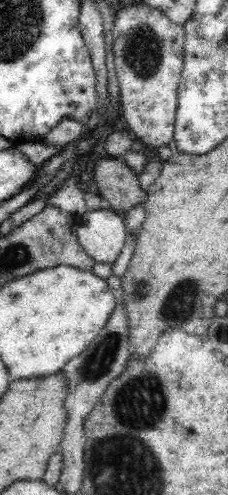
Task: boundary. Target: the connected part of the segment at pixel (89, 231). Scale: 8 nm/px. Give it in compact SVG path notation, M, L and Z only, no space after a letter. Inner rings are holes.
M106 205L82 215L82 225L78 227L78 241L94 263L114 265L124 249L126 235L128 231L122 215Z

